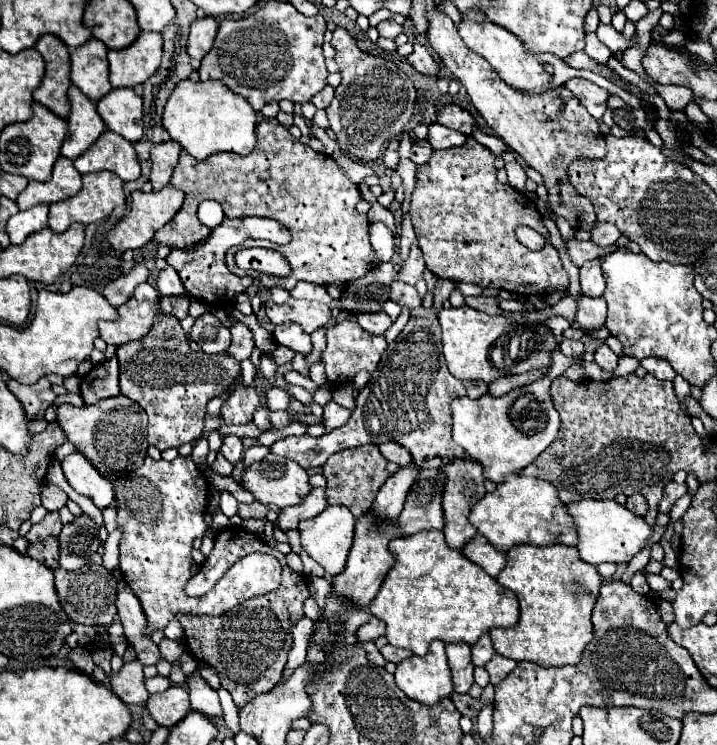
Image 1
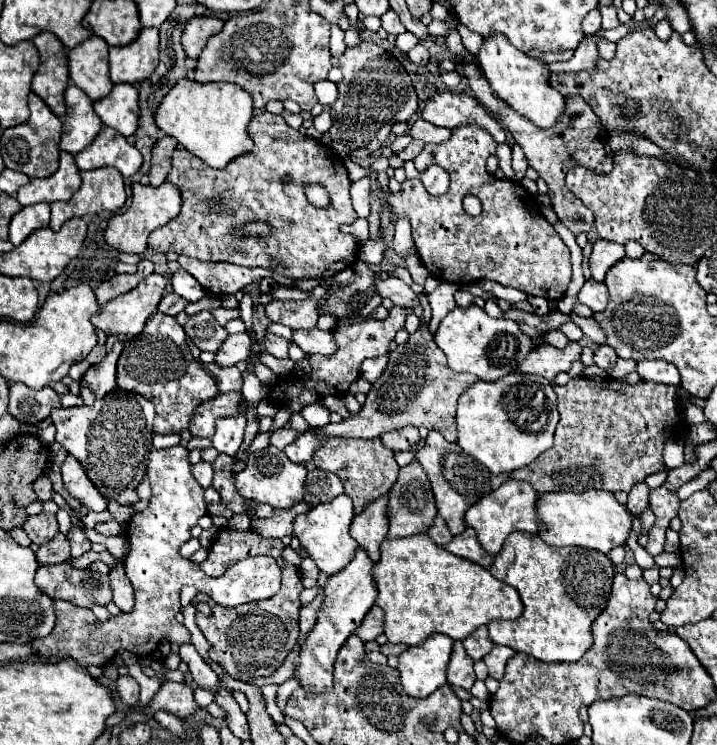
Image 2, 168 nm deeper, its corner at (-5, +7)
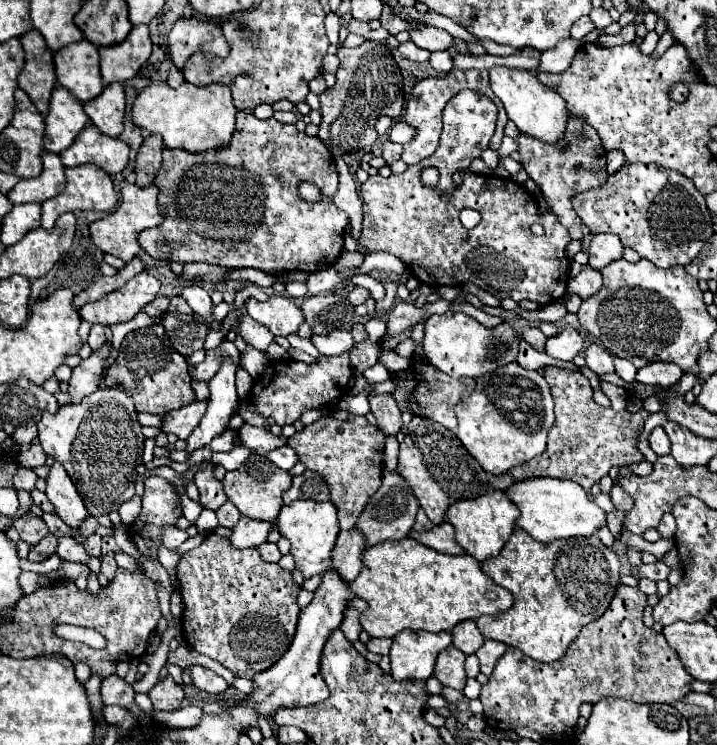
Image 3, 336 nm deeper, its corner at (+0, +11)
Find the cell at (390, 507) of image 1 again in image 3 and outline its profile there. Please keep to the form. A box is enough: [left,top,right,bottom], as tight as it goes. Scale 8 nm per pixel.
[332,527,366,583]

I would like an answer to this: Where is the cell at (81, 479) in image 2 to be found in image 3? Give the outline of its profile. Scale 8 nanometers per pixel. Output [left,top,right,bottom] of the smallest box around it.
[46,461,88,527]

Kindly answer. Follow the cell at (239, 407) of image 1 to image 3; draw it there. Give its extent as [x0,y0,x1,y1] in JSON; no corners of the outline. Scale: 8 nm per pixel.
[162,401,208,439]

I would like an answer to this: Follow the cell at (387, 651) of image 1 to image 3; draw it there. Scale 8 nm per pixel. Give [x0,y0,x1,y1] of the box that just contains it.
[366,639,392,655]

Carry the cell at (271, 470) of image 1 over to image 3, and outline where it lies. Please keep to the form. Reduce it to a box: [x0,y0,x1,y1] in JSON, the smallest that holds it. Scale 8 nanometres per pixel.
[222,453,292,521]

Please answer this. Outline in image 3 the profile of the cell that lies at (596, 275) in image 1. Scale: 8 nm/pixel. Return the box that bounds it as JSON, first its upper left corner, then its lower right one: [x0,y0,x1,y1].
[588,235,622,271]

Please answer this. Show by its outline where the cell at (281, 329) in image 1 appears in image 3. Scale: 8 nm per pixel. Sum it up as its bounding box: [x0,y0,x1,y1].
[310,329,354,355]

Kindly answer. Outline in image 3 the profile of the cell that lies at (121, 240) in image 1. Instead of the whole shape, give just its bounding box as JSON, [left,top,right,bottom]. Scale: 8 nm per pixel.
[90,181,164,261]

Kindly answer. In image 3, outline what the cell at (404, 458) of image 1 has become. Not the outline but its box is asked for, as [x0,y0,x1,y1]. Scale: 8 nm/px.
[368,393,402,437]

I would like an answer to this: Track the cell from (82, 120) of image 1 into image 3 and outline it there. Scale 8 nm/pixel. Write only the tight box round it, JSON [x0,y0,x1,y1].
[44,85,90,153]

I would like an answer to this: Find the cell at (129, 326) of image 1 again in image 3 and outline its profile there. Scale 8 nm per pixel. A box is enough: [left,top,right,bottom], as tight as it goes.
[80,271,160,325]

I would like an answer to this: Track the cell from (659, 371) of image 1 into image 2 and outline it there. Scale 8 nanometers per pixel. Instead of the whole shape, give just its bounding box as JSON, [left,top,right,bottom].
[637,361,679,385]

